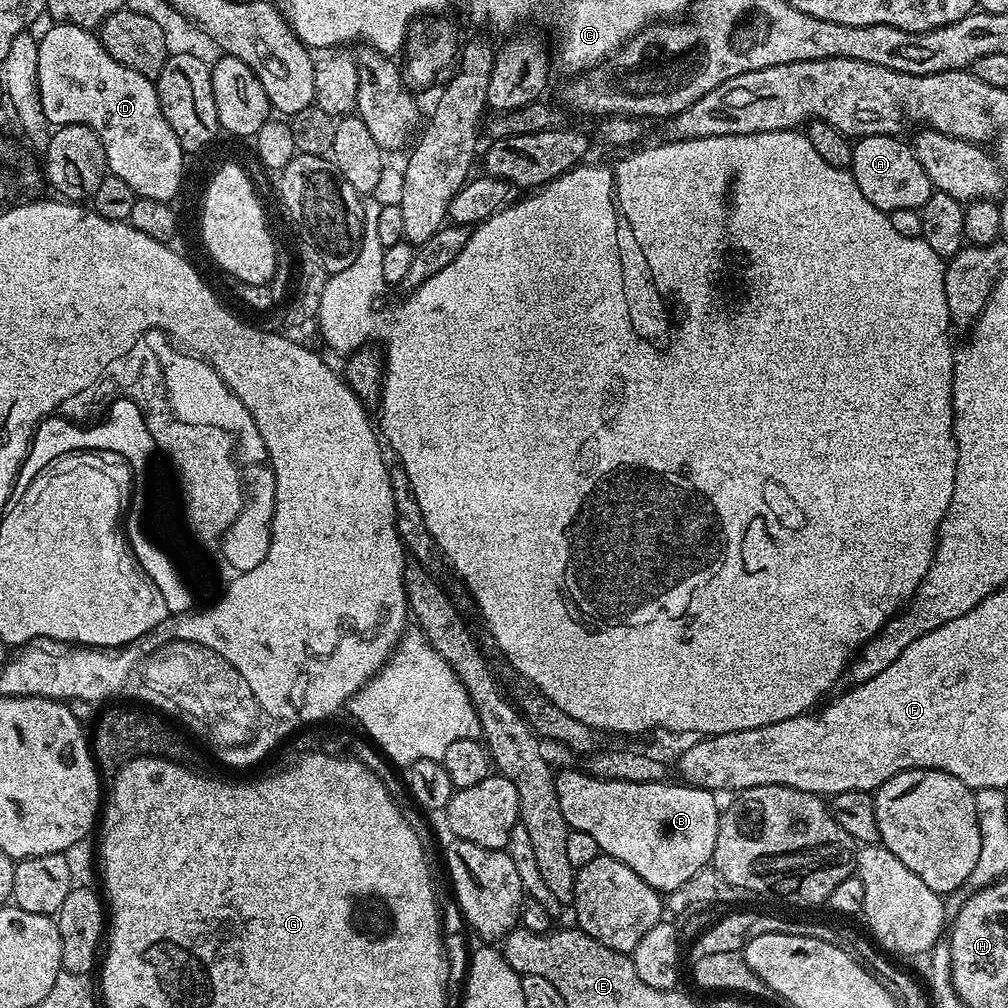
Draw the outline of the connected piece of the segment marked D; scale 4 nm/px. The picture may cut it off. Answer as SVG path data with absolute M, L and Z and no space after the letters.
M59 22L53 23L51 26L53 28L45 30L44 37L42 35L39 37L39 44L37 46L38 90L40 91L42 110L48 119L49 125L85 124L86 126L90 126L90 130L94 130L98 134L98 138L106 150L106 162L108 163L108 171L111 175L122 178L122 182L126 182L126 186L130 186L130 190L134 190L137 197L145 196L146 198L154 198L155 200L165 202L175 201L175 196L180 192L180 183L184 180L184 159L186 159L186 153L184 147L180 144L178 134L174 134L174 130L170 130L170 122L166 122L166 114L162 114L162 106L158 102L155 83L147 80L142 74L138 74L134 70L122 66L114 58L110 58L110 54L101 46L99 35L95 31Z

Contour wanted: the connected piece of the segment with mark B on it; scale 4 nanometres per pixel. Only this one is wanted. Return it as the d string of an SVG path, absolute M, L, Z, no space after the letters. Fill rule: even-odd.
M583 770L560 772L556 776L558 803L569 829L590 834L590 838L598 842L603 855L630 866L630 870L634 870L634 874L638 874L642 882L661 894L678 890L678 886L682 886L686 878L694 878L698 870L711 865L722 811L721 805L716 805L717 793L706 788L693 788L691 784L683 782L672 783L603 780L589 776Z

